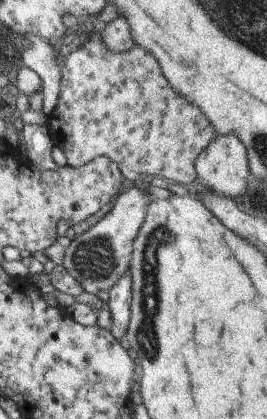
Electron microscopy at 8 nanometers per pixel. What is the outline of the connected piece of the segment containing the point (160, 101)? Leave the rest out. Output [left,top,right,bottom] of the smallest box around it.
[45,27,213,188]

